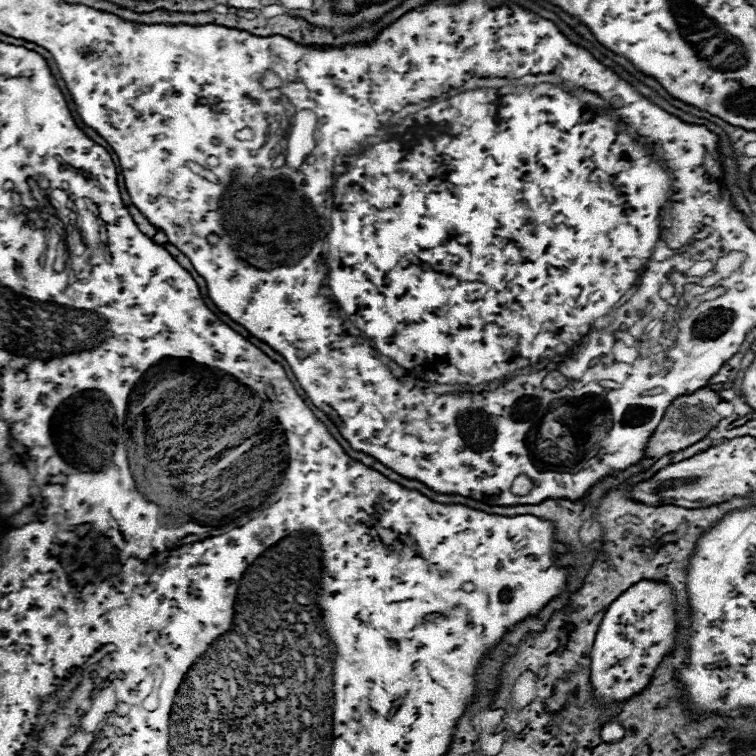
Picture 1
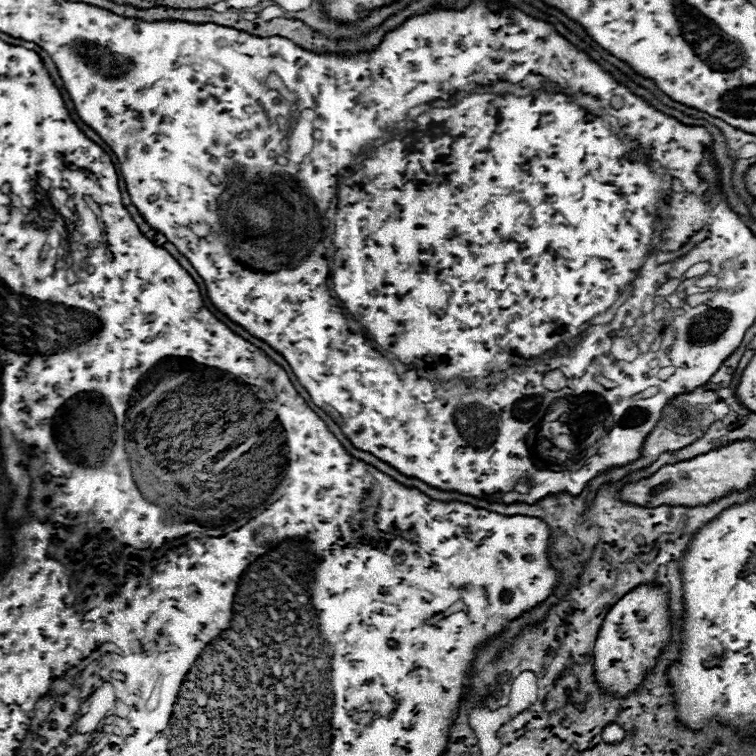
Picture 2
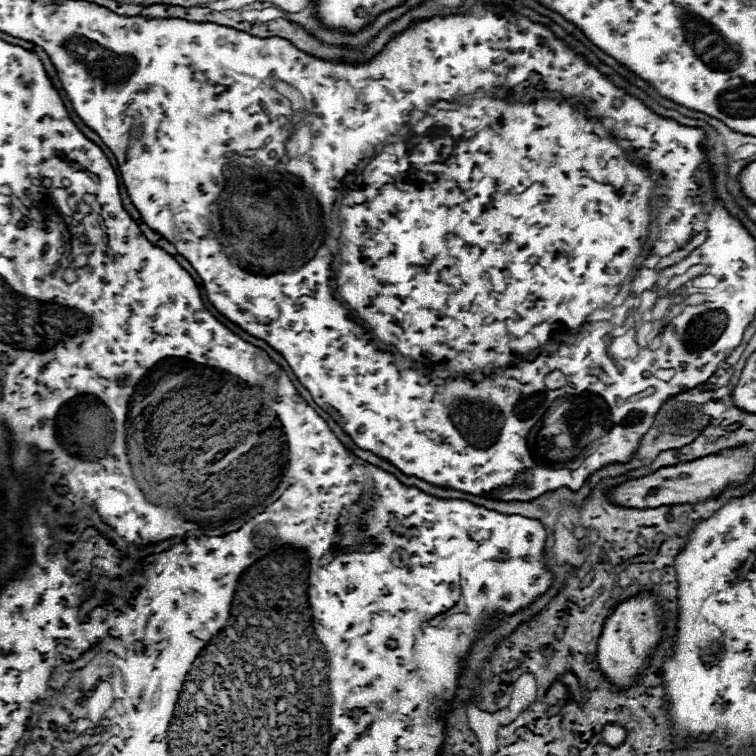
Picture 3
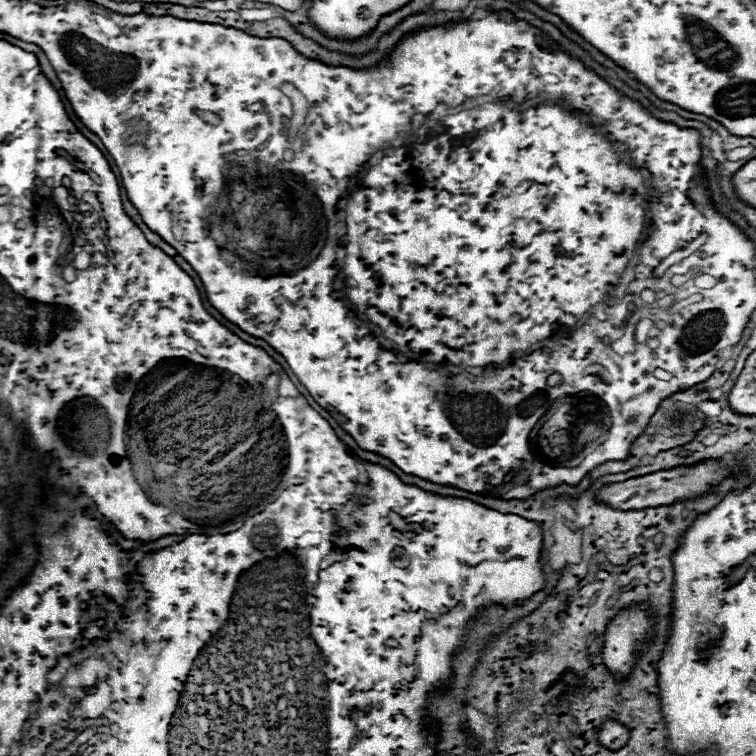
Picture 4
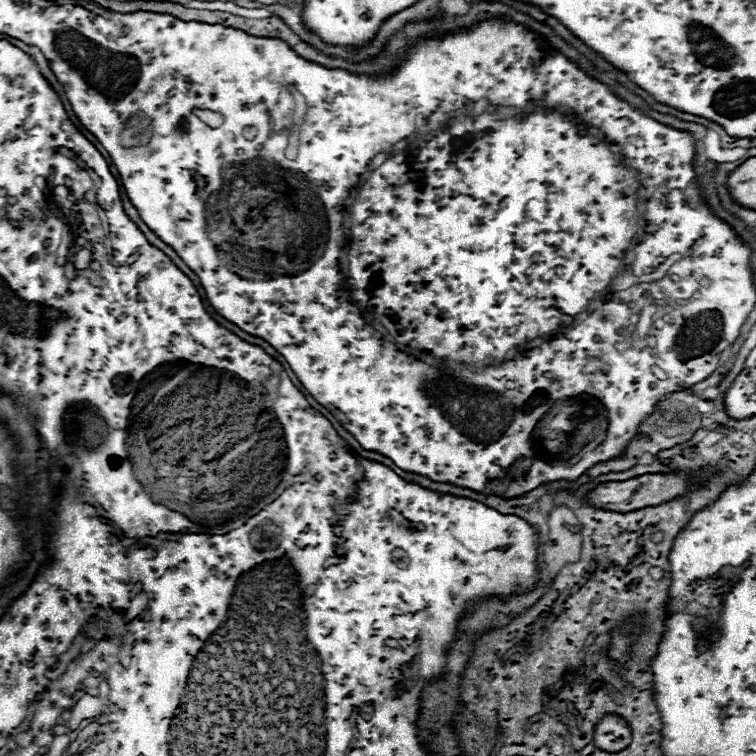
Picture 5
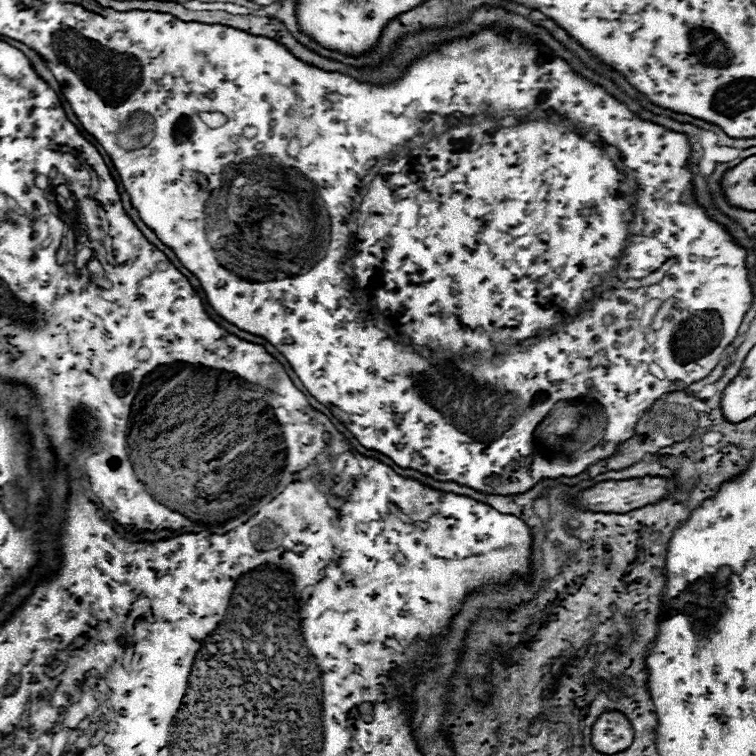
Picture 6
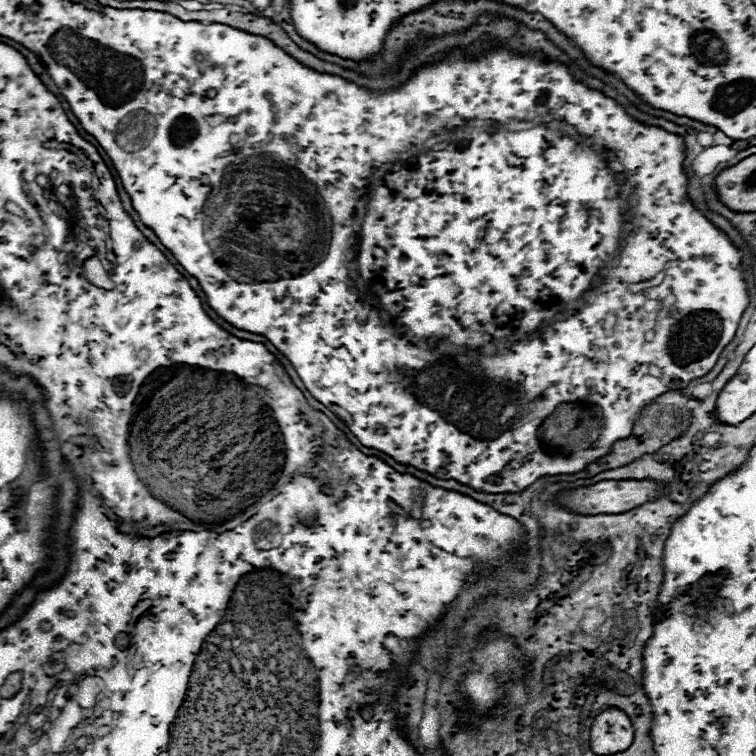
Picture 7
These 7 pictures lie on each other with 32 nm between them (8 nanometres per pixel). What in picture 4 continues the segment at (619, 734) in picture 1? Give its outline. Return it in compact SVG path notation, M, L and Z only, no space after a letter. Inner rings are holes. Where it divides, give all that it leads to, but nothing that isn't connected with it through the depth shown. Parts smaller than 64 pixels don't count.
M607 720L600 727L598 741L610 750L619 750L628 743L629 734L629 729L620 722Z

